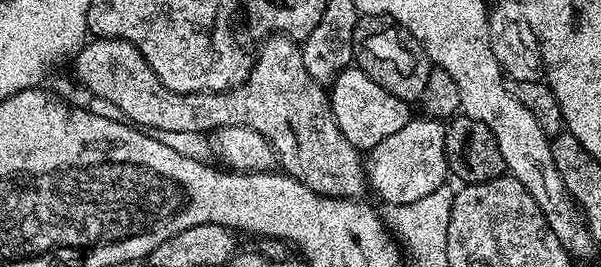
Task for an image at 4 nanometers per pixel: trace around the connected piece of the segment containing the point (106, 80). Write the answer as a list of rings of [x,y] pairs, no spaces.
[[[274,35],[266,39],[251,75],[243,84],[223,93],[171,92],[159,83],[140,51],[117,37],[90,40],[77,50],[73,63],[82,87],[90,89],[93,97],[115,103],[122,116],[134,126],[161,135],[205,135],[228,125],[251,127],[274,149],[280,168],[303,183],[303,187],[311,187],[311,191],[328,197],[361,199],[366,196],[366,166],[362,154],[343,139],[329,106],[326,86],[311,79],[311,71],[303,67],[301,47],[294,38]]]

